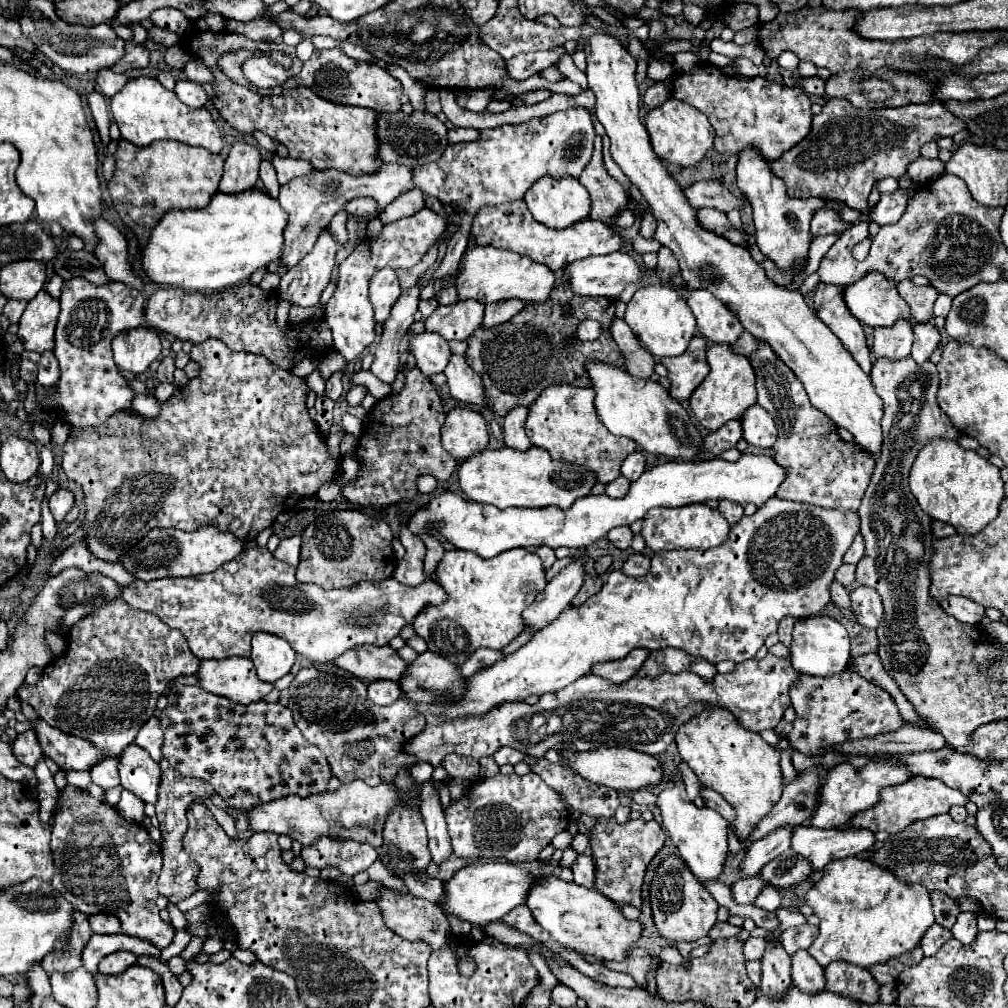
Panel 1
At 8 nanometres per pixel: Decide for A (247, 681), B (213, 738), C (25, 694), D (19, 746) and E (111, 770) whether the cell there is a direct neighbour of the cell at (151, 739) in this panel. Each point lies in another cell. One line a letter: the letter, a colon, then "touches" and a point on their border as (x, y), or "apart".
A: apart
B: touches (162, 737)
C: touches (141, 727)
D: apart
E: apart

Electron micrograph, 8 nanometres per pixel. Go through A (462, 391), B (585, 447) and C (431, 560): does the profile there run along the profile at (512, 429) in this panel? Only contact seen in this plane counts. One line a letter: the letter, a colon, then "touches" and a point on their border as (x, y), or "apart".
A: apart
B: touches (525, 430)
C: apart

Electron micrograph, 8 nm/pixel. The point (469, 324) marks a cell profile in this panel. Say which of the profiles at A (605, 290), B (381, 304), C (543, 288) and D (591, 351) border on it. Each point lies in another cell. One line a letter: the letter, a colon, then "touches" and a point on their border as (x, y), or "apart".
A: apart
B: apart
C: touches (473, 299)
D: touches (472, 333)

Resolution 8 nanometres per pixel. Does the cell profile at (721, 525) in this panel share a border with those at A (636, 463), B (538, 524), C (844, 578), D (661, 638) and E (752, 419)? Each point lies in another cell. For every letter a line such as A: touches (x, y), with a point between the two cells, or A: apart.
A: apart
B: touches (673, 506)
C: apart
D: touches (695, 547)
E: apart

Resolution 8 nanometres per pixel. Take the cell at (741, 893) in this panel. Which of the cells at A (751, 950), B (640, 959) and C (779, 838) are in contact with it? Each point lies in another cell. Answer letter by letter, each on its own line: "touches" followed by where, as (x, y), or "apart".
A: apart
B: apart
C: touches (750, 875)

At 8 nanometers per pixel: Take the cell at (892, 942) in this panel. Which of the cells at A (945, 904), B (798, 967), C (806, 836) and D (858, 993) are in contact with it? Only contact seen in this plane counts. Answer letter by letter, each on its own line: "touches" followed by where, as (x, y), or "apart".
A: touches (931, 907)
B: touches (815, 960)
C: touches (838, 859)
D: touches (847, 962)

